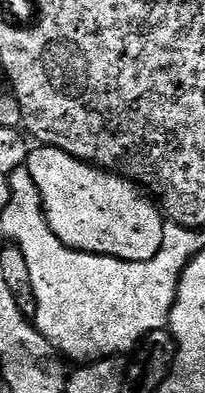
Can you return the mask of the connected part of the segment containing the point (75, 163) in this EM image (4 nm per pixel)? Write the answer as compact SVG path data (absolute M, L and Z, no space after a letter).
M51 145L32 148L25 168L41 191L43 214L53 235L70 249L122 261L148 261L161 251L164 214L135 182L88 165Z

